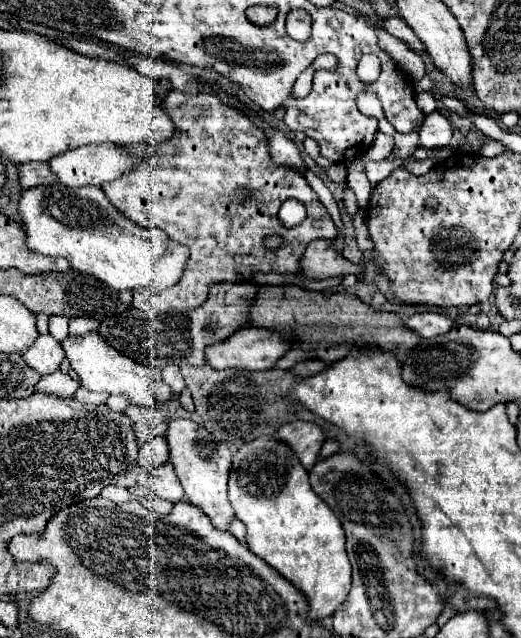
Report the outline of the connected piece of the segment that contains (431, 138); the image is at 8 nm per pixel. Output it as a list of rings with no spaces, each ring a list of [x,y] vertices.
[[[433,111],[425,117],[421,129],[419,129],[419,139],[421,139],[421,145],[427,147],[427,149],[441,149],[441,147],[447,147],[449,141],[453,137],[453,127],[451,127],[451,121],[441,115],[439,111]]]

